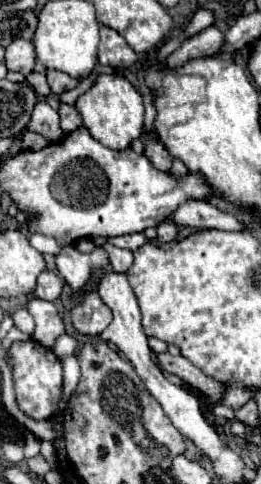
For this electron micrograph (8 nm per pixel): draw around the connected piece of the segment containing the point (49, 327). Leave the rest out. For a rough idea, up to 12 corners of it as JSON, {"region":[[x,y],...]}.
{"region":[[34,297],[26,307],[34,339],[52,347],[66,333],[56,305]]}

